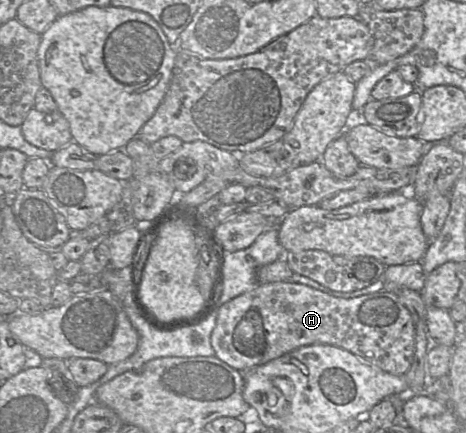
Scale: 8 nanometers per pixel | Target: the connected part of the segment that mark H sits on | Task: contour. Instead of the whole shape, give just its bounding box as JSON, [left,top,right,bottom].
[211,282,415,375]

